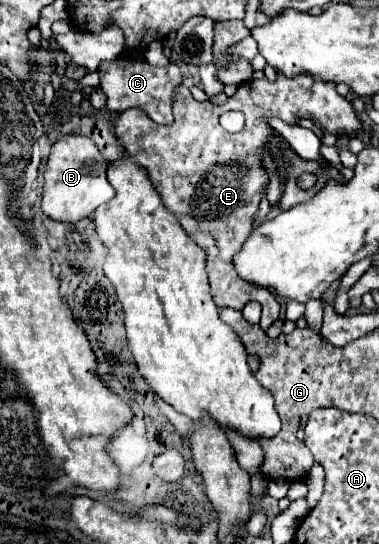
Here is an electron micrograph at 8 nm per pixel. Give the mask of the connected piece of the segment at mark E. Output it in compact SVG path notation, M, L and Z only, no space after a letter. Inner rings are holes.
M265 77L251 79L247 83L241 83L237 93L233 97L229 97L225 105L213 105L211 101L199 103L193 99L189 89L185 85L181 85L181 89L177 91L177 97L173 99L173 115L175 115L175 121L171 125L157 125L155 127L155 121L149 119L149 115L145 111L127 109L127 111L119 113L119 117L115 121L115 137L125 147L127 155L147 169L151 183L159 191L167 209L177 217L177 221L197 241L197 245L201 249L205 249L209 283L211 283L211 293L213 293L215 303L219 307L231 307L231 309L241 311L245 307L245 303L259 301L263 307L259 325L263 329L267 329L279 317L281 307L277 305L275 297L265 287L251 285L249 281L245 281L237 275L235 265L233 265L233 255L239 253L241 245L249 239L249 235L253 231L253 215L257 213L261 199L267 193L269 171L263 165L263 153L265 153L267 145L269 145L269 149L271 147L275 149L277 141L281 139L281 135L269 125L269 119L281 119L289 125L297 125L299 119L309 119L315 123L317 129L331 133L335 137L355 135L355 131L361 129L361 121L355 115L351 103L335 91L335 85L325 85L321 81L309 81L309 77L299 77L297 81L277 77L275 83L267 81ZM231 109L241 111L245 115L245 127L237 135L227 133L219 125L219 115L225 111L231 111Z

